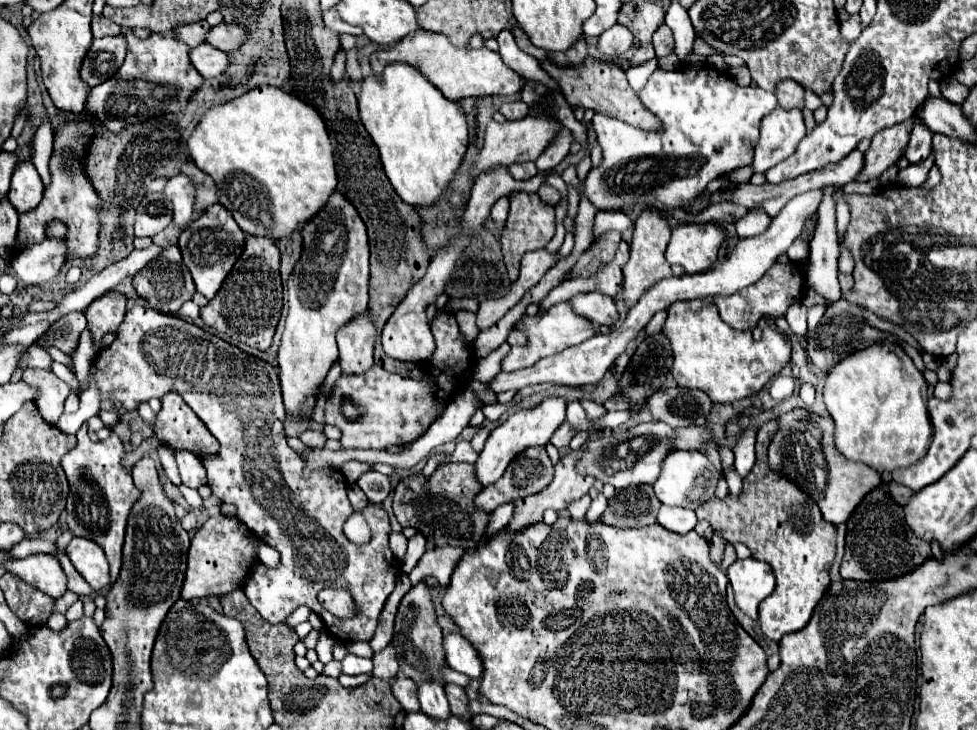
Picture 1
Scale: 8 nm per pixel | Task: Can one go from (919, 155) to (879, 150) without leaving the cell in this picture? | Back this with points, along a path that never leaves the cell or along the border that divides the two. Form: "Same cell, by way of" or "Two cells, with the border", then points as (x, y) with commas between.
Two cells, with the border (903, 156), (903, 150), (906, 148), (906, 145), (910, 140), (910, 133), (913, 124), (916, 121)

